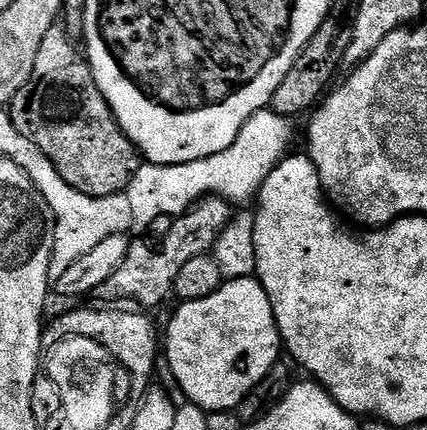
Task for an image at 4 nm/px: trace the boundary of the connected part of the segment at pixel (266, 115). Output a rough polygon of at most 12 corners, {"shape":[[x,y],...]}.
{"shape":[[268,107],[217,155],[140,164],[132,228],[208,196],[252,200],[288,156],[291,125]]}

